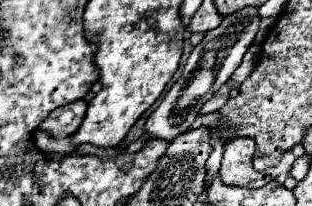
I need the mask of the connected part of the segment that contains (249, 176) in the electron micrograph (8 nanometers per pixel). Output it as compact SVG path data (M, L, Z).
M236 138L226 144L222 168L220 168L220 178L224 180L224 184L260 188L268 184L272 178L276 178L278 174L286 174L294 164L294 156L284 156L280 158L278 166L256 172L252 168L252 152L254 152L252 138Z

